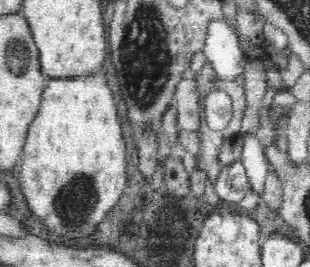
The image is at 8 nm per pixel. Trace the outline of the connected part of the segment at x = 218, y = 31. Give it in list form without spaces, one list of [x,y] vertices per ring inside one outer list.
[[[212,23],[203,47],[207,65],[212,66],[218,80],[236,81],[243,75],[245,61],[238,46],[237,33],[224,23]]]

